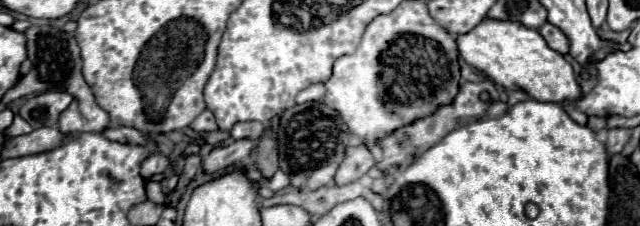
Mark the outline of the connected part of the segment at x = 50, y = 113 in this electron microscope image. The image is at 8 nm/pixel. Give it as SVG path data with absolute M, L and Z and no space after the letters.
M47 91L39 93L23 103L19 109L19 115L33 127L55 127L59 121L59 115L69 107L73 101L73 95L65 91Z

